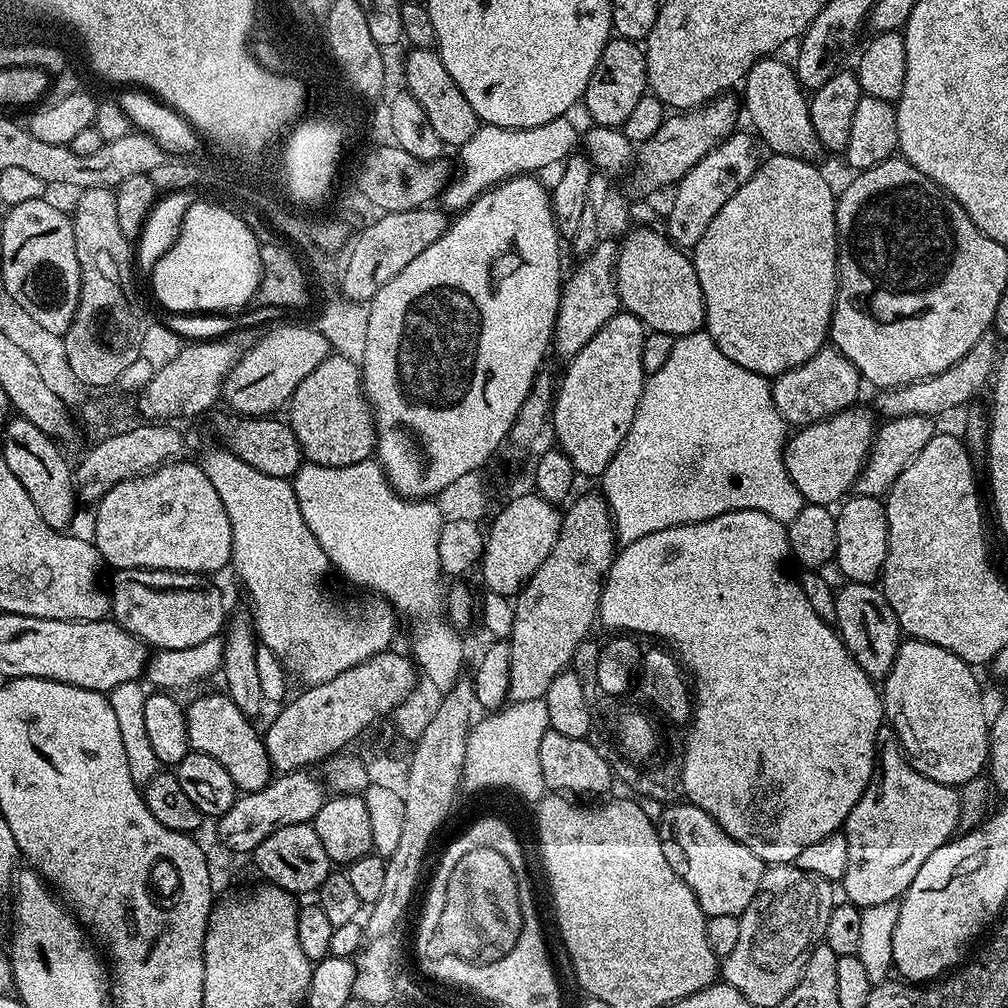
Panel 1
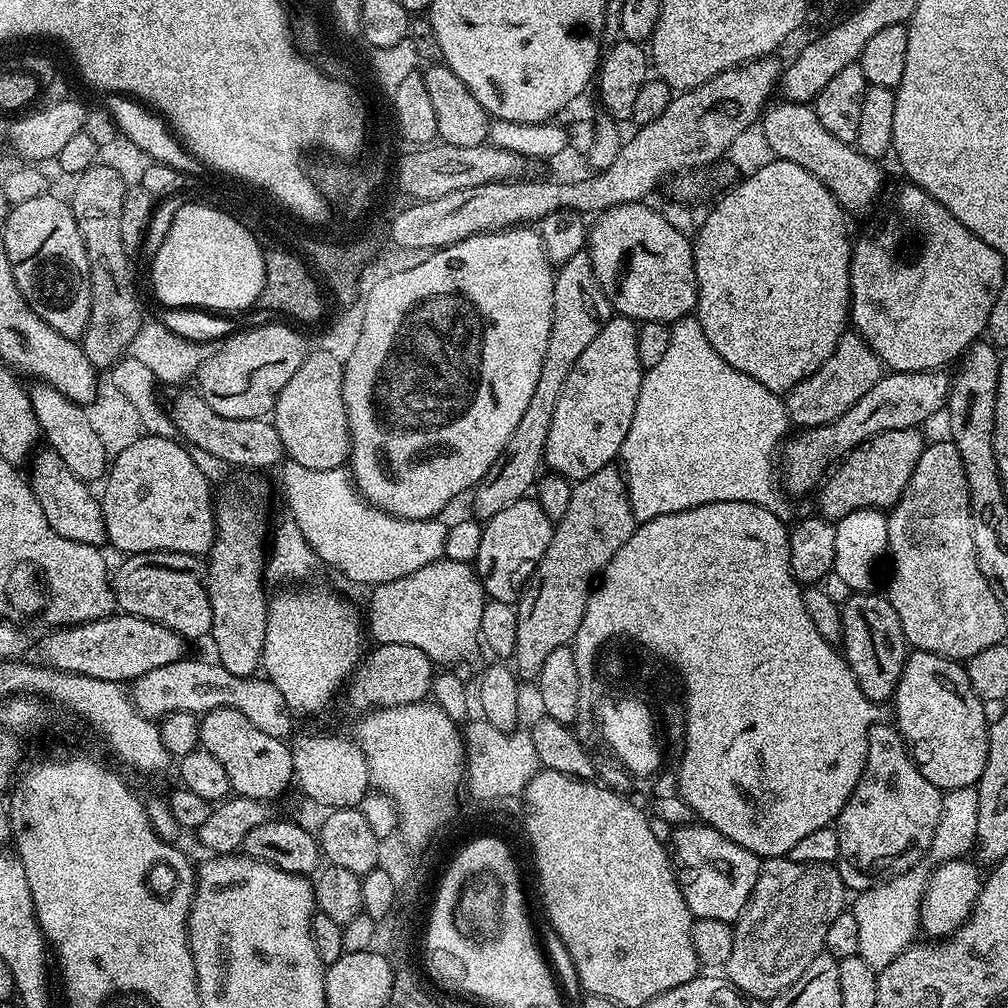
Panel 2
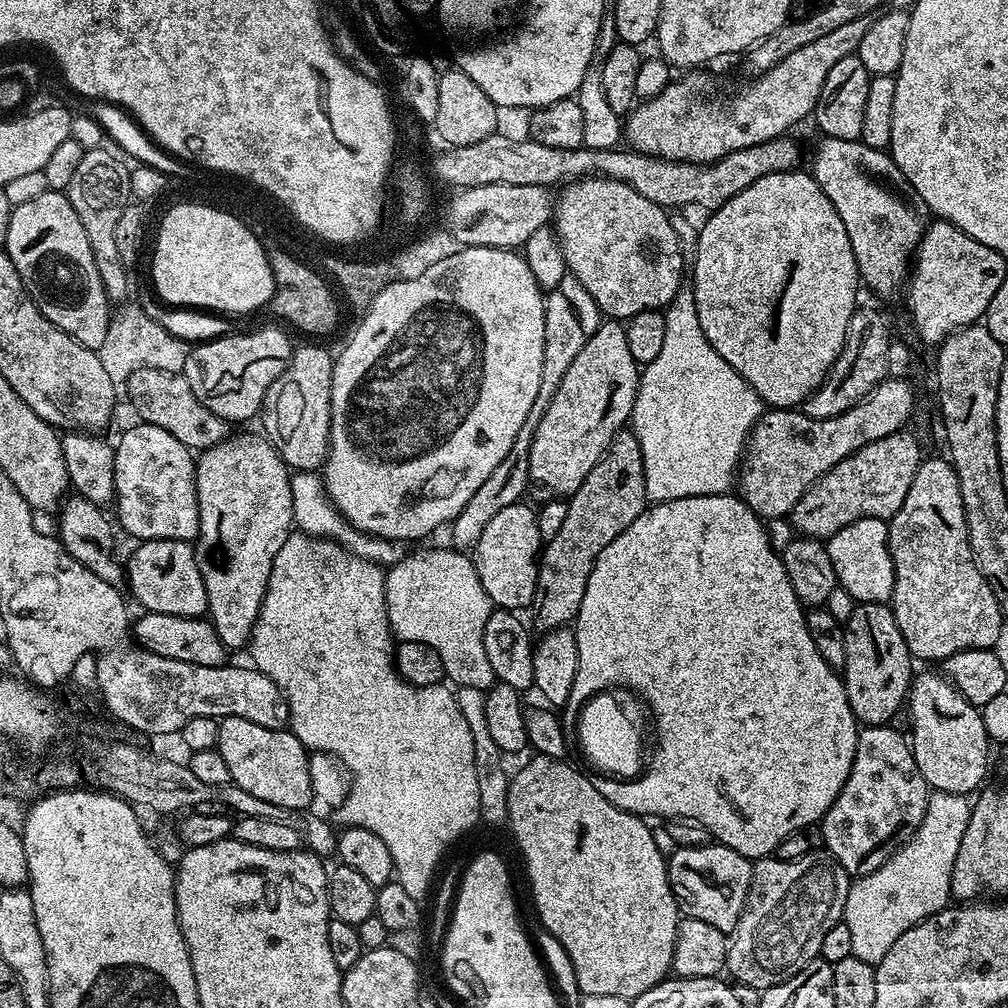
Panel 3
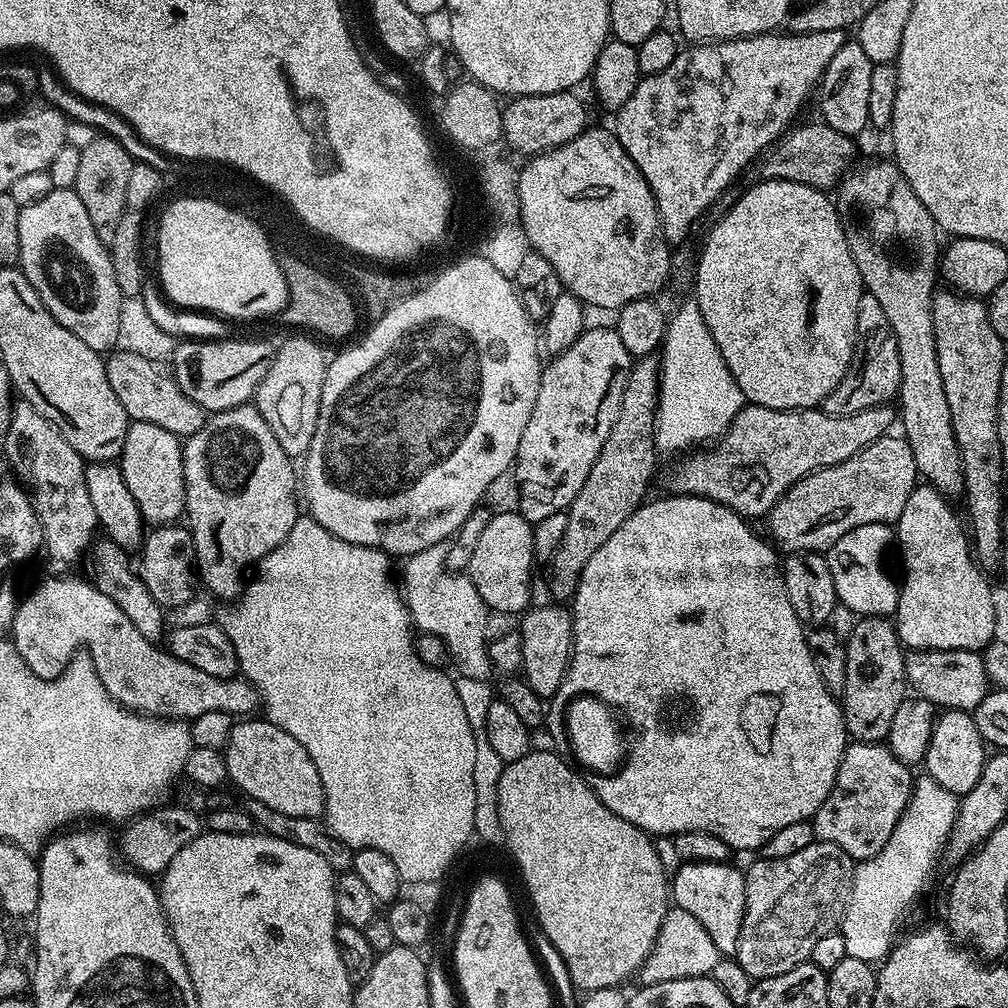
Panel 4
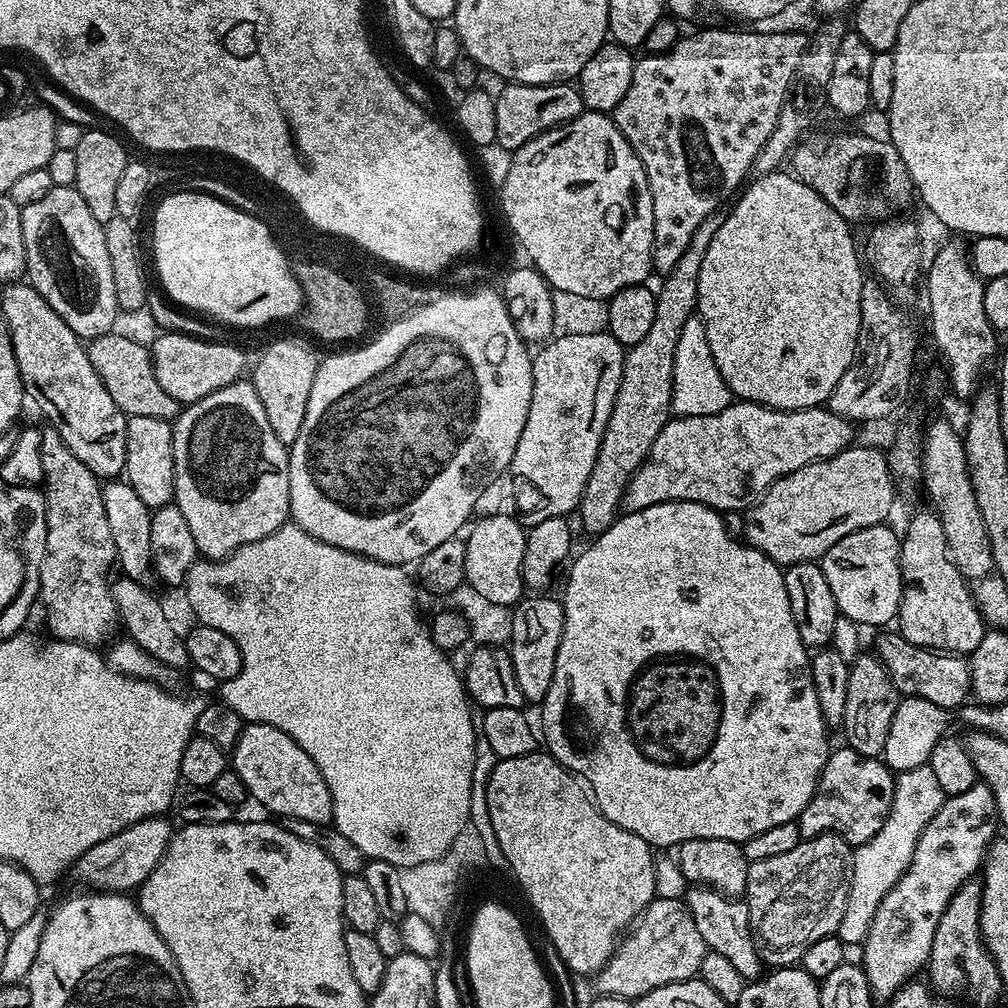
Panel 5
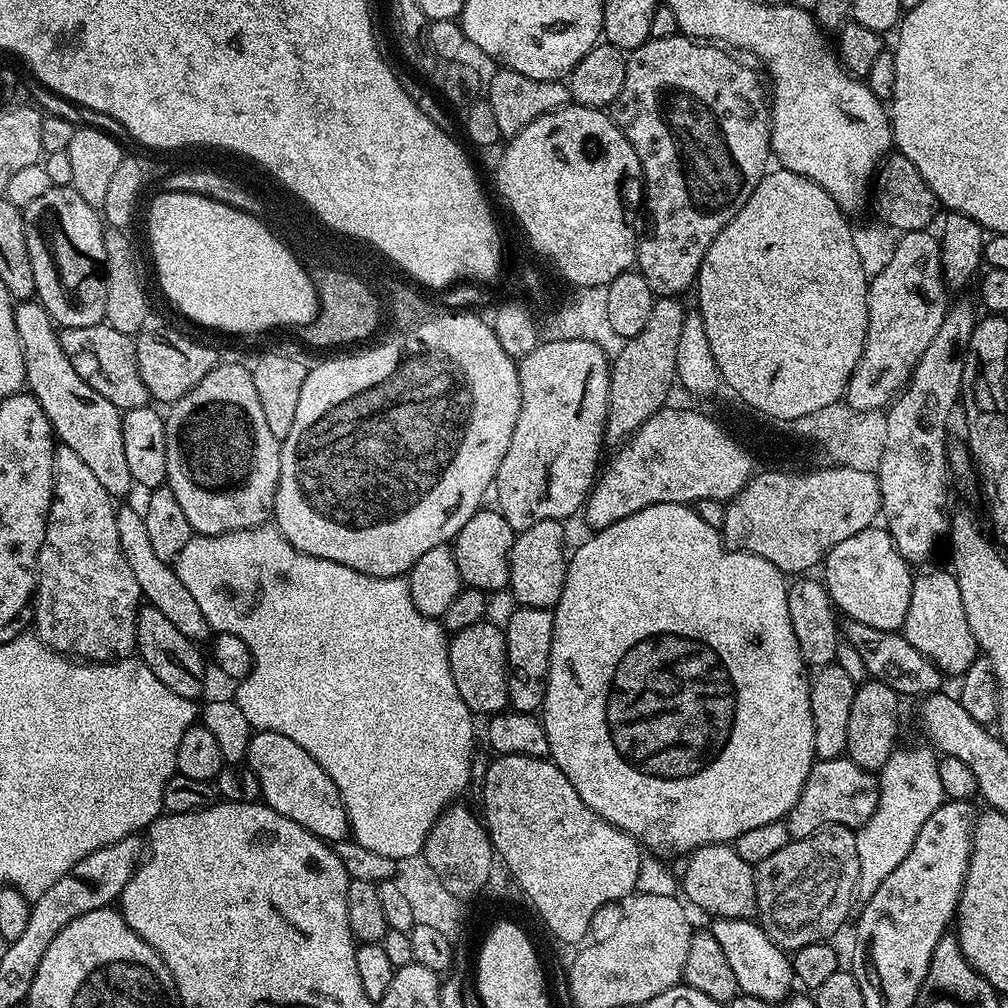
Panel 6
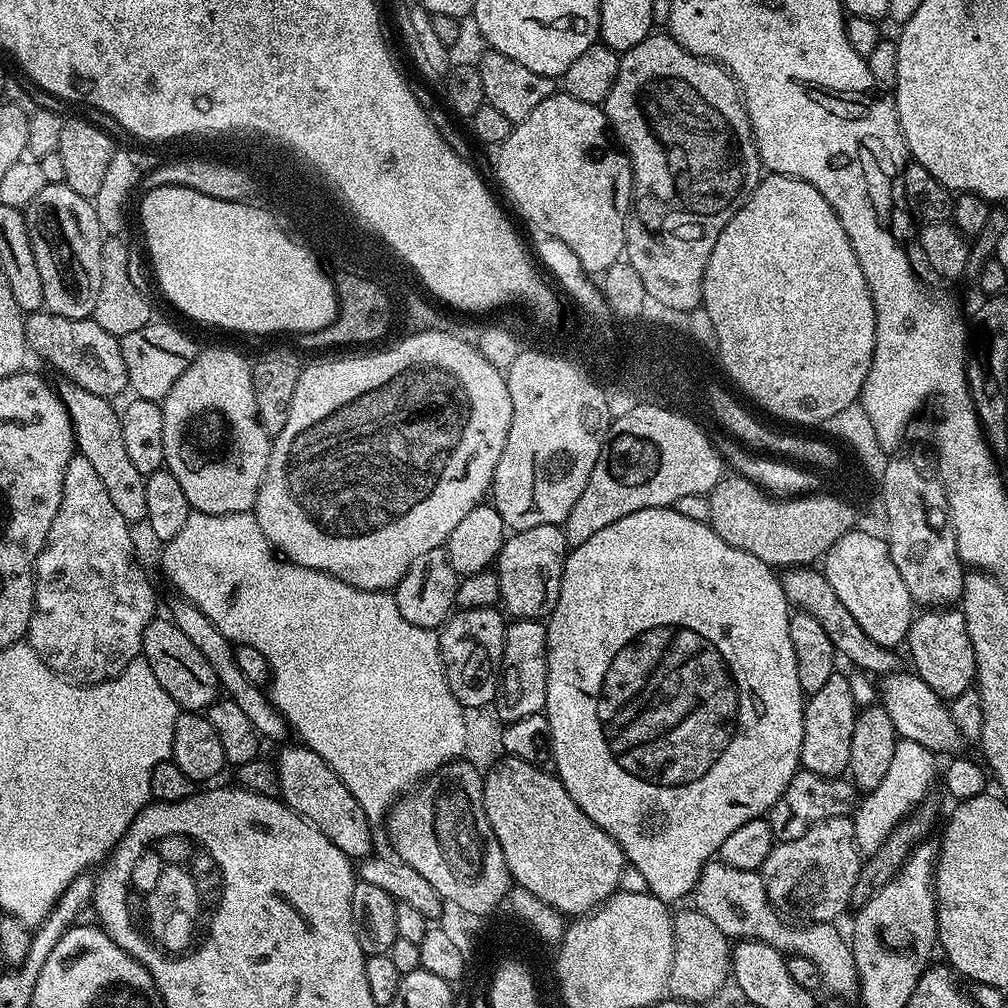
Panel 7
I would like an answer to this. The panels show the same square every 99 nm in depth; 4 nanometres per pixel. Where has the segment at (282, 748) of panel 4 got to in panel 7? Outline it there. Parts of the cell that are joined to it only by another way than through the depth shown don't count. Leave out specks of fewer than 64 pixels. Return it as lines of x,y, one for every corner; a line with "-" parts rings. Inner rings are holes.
303,746
284,748
280,757
275,757
274,763
278,782
280,783
279,799
288,807
300,813
304,819
309,820
314,827
322,830
342,854
346,854
353,861
359,862
373,855
372,832
366,814
362,814
362,806
358,806
358,798
346,790
342,778
330,770
330,766
314,750

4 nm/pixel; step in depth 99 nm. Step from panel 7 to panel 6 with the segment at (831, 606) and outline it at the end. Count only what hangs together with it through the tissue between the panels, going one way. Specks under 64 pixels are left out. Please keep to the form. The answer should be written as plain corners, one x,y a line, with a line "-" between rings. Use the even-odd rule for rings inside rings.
848,620
845,625
842,628
843,639
850,646
854,646
854,650
858,650
862,662
866,662
866,670
871,679
880,680
890,686
890,690
894,690
901,698
923,698
941,691
940,669
930,662
930,658
914,650
914,646
910,646
910,642
900,632
874,630
874,626
866,626
857,620

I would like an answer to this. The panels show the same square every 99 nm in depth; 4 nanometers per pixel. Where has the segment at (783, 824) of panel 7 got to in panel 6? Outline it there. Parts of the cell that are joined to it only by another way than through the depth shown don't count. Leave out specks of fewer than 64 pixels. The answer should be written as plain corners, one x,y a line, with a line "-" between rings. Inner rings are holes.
847,755
817,760
806,778
806,786
802,786
802,794
798,794
798,802
794,802
787,814
789,837
794,840
810,838
810,834
828,824
859,830
868,821
870,814
874,814
879,797
880,781
877,773
866,771
848,759

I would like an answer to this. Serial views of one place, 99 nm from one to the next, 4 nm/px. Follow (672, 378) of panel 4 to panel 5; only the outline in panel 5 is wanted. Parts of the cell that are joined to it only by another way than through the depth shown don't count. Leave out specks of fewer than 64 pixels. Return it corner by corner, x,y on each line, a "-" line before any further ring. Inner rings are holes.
699,315
688,317
686,326
682,326
682,334
678,334
678,350
674,350
674,378
672,379
672,410
676,416
705,416
718,414
734,397
728,391
722,374
718,374
718,365
714,362
714,354
710,354
710,342
706,339
706,326
700,321

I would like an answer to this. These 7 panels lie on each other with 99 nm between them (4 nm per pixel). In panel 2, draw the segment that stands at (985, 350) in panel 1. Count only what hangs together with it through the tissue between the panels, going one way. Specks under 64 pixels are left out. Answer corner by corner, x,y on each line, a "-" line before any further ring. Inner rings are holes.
944,370
889,371
881,375
878,383
870,386
870,390
866,390
866,394
858,398
858,402
854,402
854,406
850,406
850,410
846,410
842,418
832,424
824,424
821,428
809,428
796,434
800,436
793,435
782,448
782,487
785,493
792,498
806,495
812,487
815,489
821,483
833,461
847,456
859,444
886,430
906,430
924,426
939,408
941,411
947,405
950,376
946,373

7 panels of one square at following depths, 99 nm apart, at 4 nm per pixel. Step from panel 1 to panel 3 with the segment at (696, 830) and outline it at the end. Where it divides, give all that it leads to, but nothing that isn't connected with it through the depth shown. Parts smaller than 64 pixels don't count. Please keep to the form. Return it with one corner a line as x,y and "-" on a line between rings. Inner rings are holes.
713,842
693,848
677,847
667,857
666,863
668,881
681,913
687,919
707,922
709,926
731,934
736,929
748,897
753,861
738,854
738,850
730,850
724,844

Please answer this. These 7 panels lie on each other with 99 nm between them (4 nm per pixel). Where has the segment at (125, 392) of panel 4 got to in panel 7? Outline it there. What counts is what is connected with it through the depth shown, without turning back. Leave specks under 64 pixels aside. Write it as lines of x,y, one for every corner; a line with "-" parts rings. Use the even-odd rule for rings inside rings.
41,310
25,319
24,333
29,349
33,353
36,351
50,367
57,368
67,383
82,386
82,390
90,390
90,394
109,398
116,398
120,391
128,388
126,362
122,362
120,341
102,330
94,318
75,320

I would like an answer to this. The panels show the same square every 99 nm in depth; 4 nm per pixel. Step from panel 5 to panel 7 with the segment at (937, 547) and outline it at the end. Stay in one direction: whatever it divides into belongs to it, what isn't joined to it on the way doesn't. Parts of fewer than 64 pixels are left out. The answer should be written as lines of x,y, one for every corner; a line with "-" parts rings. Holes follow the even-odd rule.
945,606
939,610
924,610
913,619
906,649
912,655
911,667
917,676
934,690
934,694
951,702
958,694
973,687
976,679
976,659
970,634
966,630
966,618
956,606

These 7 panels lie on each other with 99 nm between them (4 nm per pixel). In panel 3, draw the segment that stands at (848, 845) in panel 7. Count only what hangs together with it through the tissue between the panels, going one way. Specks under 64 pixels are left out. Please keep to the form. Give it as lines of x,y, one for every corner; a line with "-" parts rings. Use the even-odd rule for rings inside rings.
813,850
807,856
793,860
765,858
753,863
748,897
728,942
726,972
733,976
731,979
736,984
763,990
794,978
798,970
819,957
822,938
830,926
843,921
850,877
833,856
820,854

